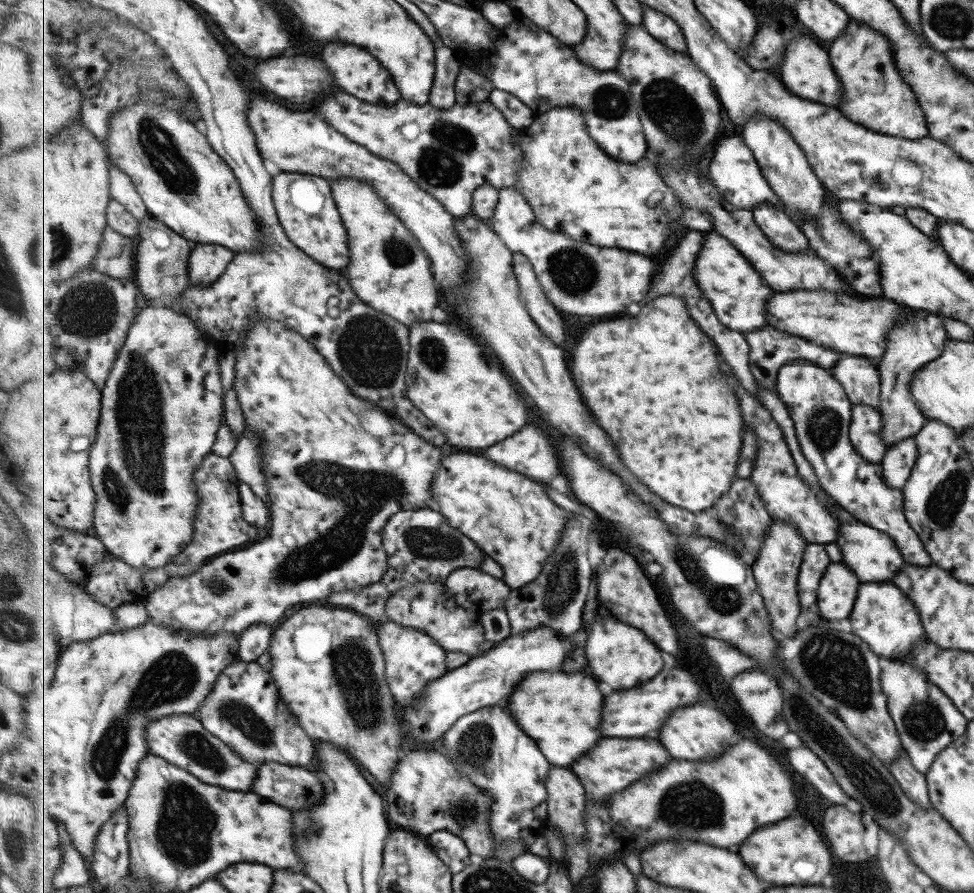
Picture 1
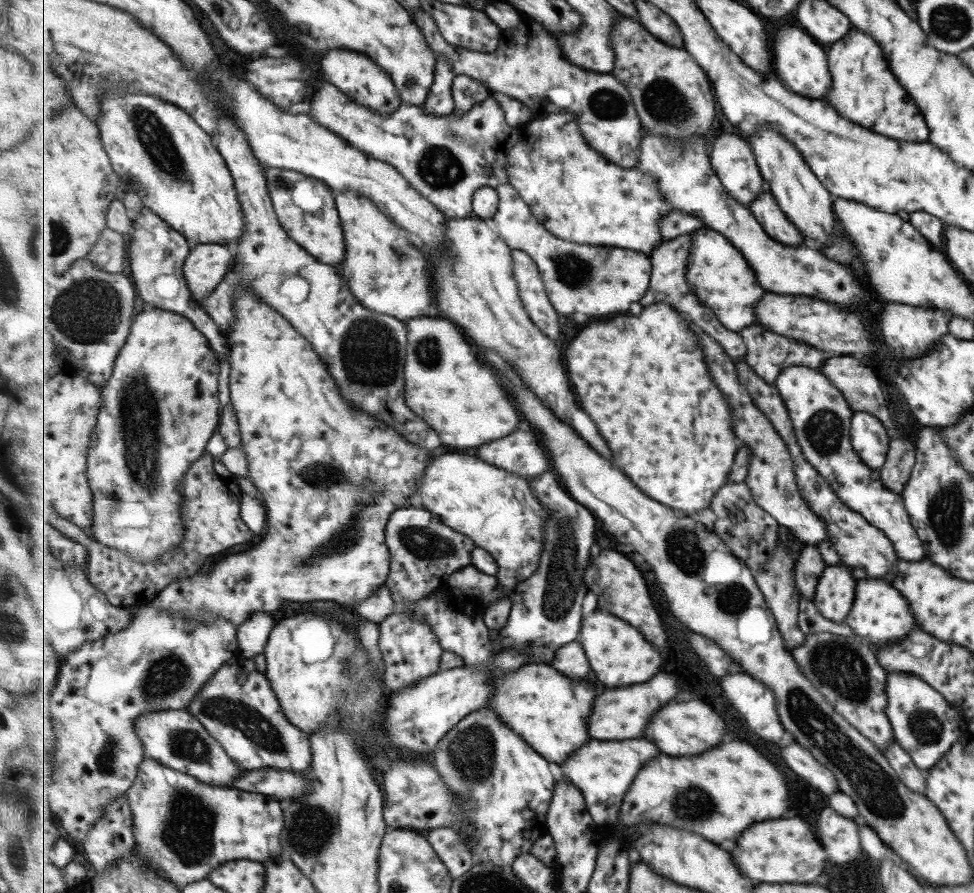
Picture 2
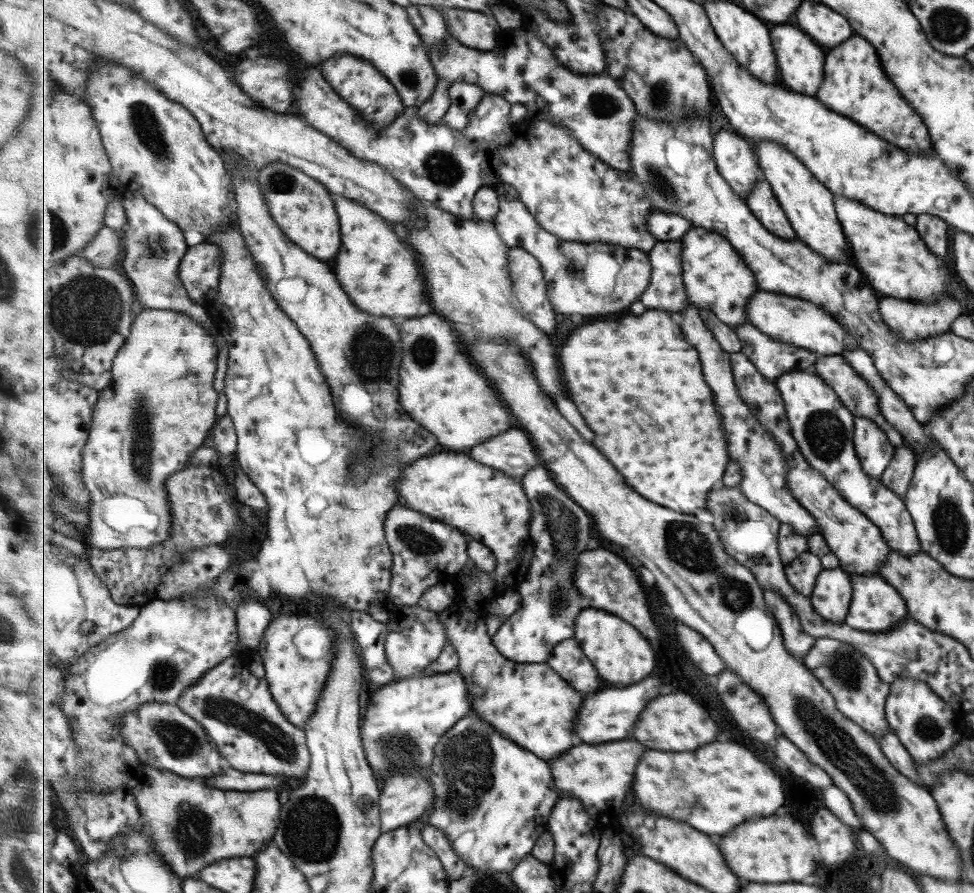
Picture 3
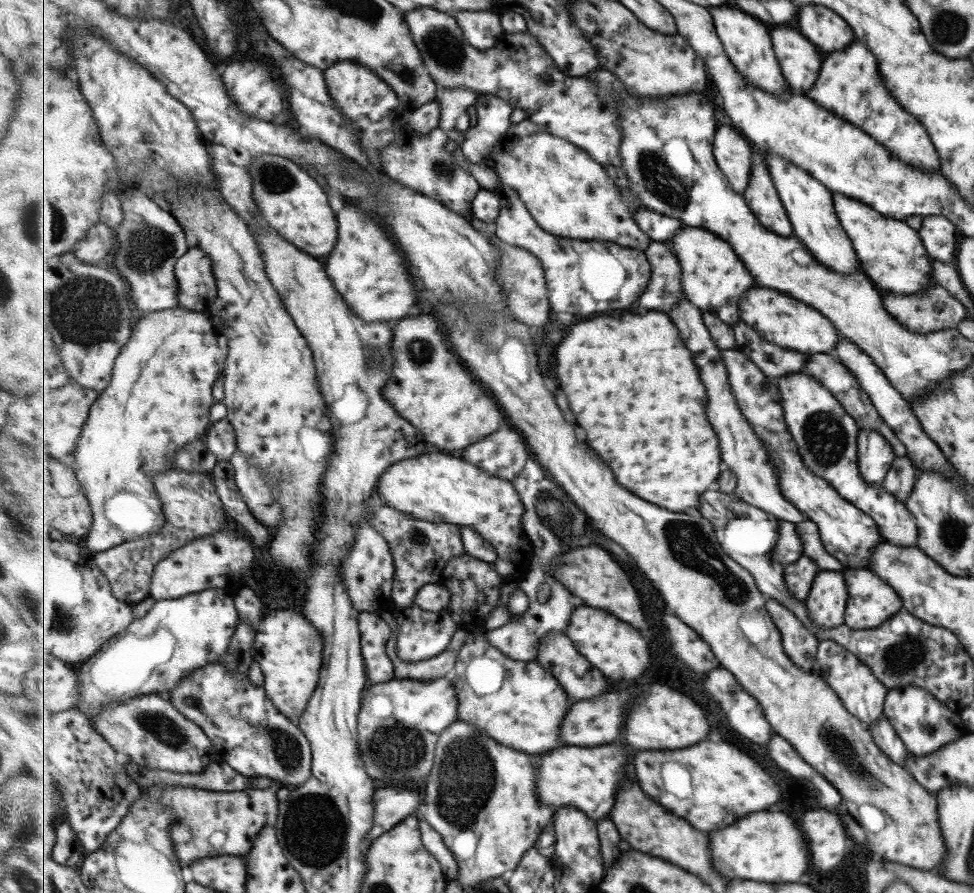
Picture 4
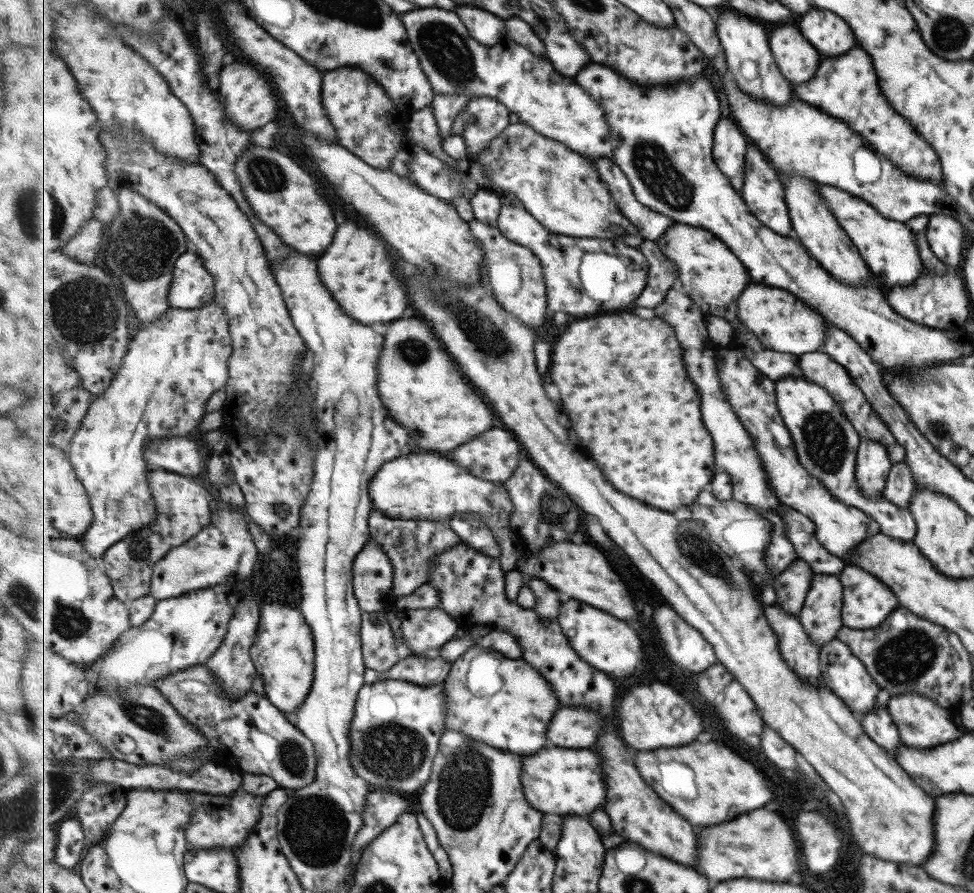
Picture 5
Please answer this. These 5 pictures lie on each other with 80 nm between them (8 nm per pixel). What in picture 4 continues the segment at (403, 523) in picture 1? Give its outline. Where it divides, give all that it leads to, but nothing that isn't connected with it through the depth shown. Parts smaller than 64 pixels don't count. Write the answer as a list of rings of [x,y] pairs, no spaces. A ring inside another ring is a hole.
[[[385,505],[377,512],[373,525],[388,539],[396,563],[391,604],[397,607],[409,607],[421,588],[437,581],[436,577],[453,558],[466,552],[464,540],[458,524],[428,522],[413,519],[405,513]]]

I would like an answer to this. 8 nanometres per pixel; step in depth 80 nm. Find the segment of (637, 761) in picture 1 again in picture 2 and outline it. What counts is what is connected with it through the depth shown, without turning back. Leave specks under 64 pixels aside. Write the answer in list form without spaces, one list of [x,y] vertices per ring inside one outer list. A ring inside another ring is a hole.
[[[593,740],[589,746],[583,746],[577,752],[577,758],[569,758],[559,764],[555,770],[560,771],[581,792],[583,792],[587,810],[599,825],[619,821],[621,806],[629,792],[639,770],[651,760],[657,758],[661,750],[649,740],[623,740],[623,742],[599,742]]]

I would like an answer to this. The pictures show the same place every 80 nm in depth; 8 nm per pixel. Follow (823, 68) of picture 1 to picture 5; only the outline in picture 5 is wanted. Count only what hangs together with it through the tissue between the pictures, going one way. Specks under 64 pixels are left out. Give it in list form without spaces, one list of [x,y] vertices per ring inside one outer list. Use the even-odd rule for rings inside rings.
[[[777,28],[770,32],[769,41],[782,73],[794,86],[815,77],[813,72],[816,72],[815,68],[819,68],[821,61],[819,54],[797,28]]]

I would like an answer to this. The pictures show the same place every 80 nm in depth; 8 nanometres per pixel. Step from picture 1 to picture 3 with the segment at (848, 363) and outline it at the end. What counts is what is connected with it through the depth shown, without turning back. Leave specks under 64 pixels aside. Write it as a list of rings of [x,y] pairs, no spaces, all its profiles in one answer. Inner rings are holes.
[[[823,355],[817,356],[815,364],[810,370],[815,375],[819,375],[839,396],[840,401],[847,407],[856,417],[868,418],[874,422],[887,437],[892,447],[903,446],[901,435],[883,418],[881,411],[878,409],[877,397],[872,388],[849,366],[845,359],[839,355]]]

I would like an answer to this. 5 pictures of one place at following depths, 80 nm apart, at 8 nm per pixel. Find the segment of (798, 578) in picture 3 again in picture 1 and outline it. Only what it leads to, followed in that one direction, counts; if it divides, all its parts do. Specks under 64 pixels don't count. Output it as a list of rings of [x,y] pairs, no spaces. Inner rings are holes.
[[[808,543],[804,548],[801,561],[798,589],[802,607],[814,607],[815,590],[819,589],[820,578],[823,576],[830,560],[821,543]]]

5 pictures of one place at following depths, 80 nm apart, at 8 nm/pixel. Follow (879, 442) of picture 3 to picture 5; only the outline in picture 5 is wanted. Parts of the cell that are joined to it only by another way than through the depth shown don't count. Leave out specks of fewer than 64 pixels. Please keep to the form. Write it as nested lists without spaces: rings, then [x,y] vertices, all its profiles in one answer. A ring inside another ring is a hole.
[[[874,440],[860,441],[856,452],[855,476],[860,486],[860,493],[867,498],[882,496],[891,461],[885,447]]]

